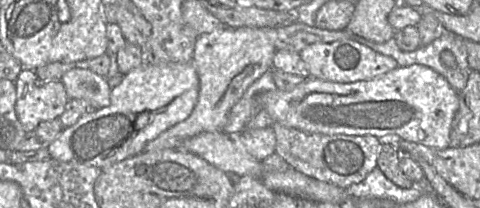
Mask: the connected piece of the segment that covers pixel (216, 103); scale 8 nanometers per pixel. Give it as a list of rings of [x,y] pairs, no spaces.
[[[223,27],[197,36],[191,63],[199,77],[199,96],[192,113],[183,121],[162,132],[150,141],[143,152],[180,148],[188,138],[203,132],[224,131],[232,107],[248,87],[267,70],[277,49],[276,28]]]

